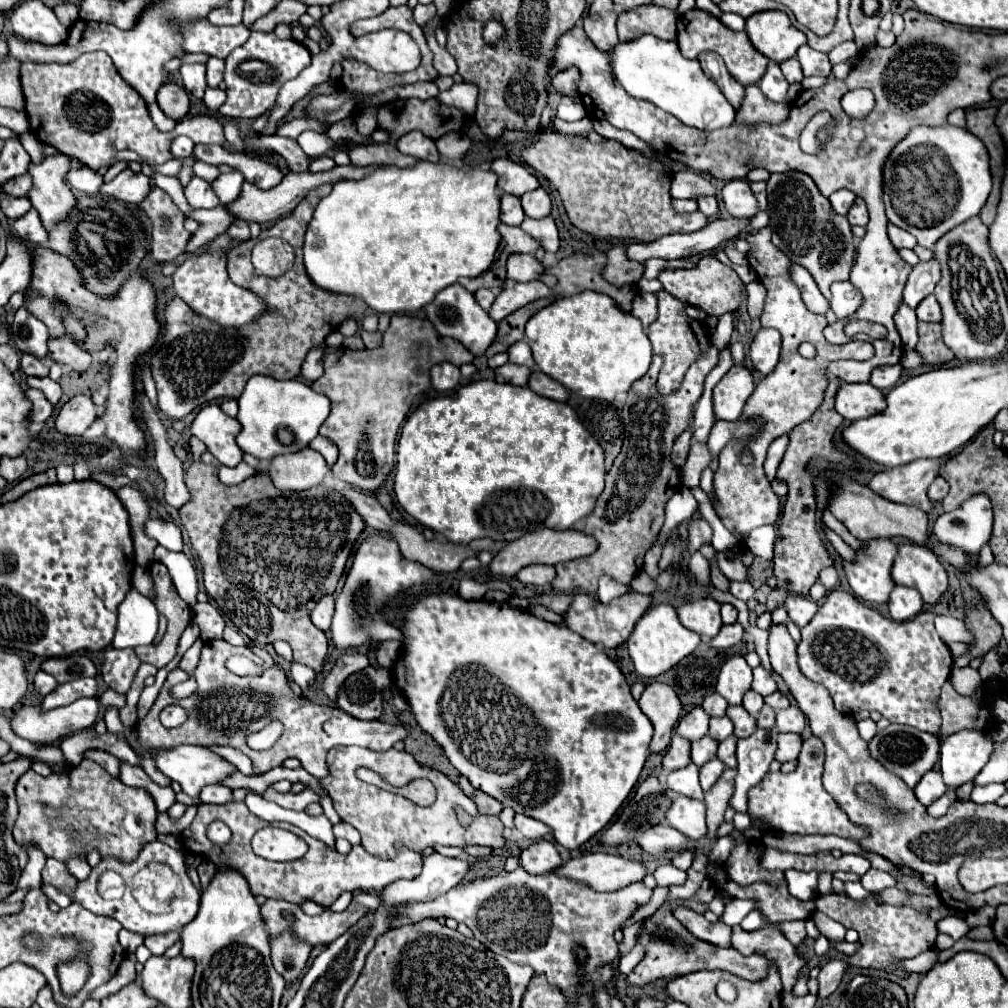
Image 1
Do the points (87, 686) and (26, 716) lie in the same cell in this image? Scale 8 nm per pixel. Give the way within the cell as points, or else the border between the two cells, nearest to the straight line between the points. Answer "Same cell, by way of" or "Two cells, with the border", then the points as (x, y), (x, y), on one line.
Two cells, with the border (40, 707), (43, 711), (50, 711), (57, 707), (70, 705), (82, 698), (96, 698)

